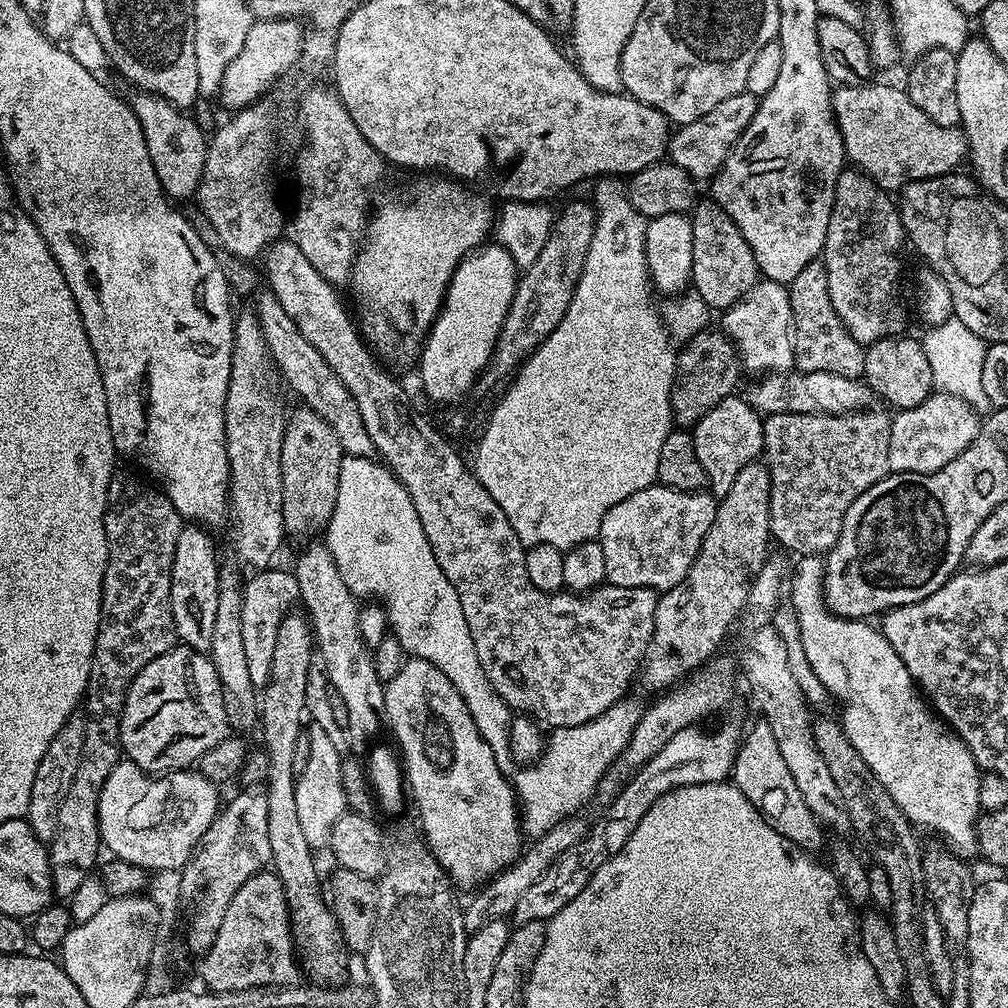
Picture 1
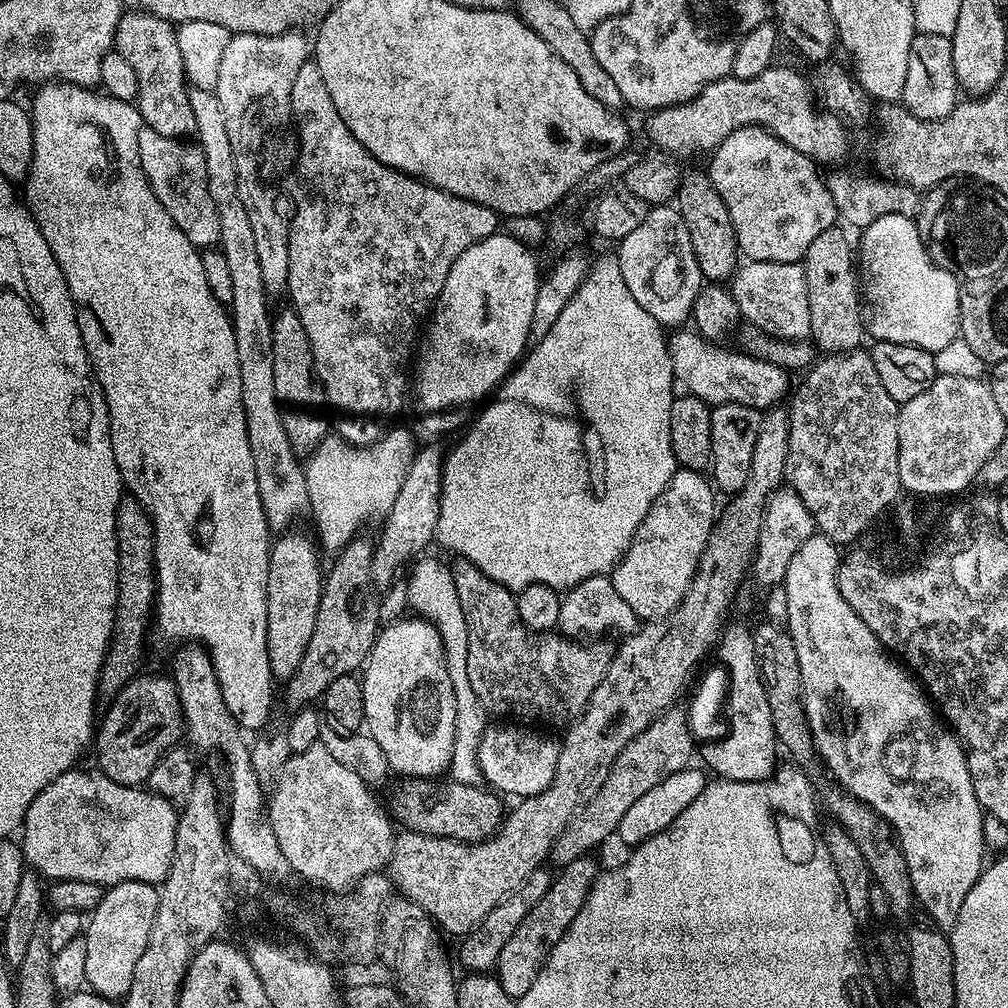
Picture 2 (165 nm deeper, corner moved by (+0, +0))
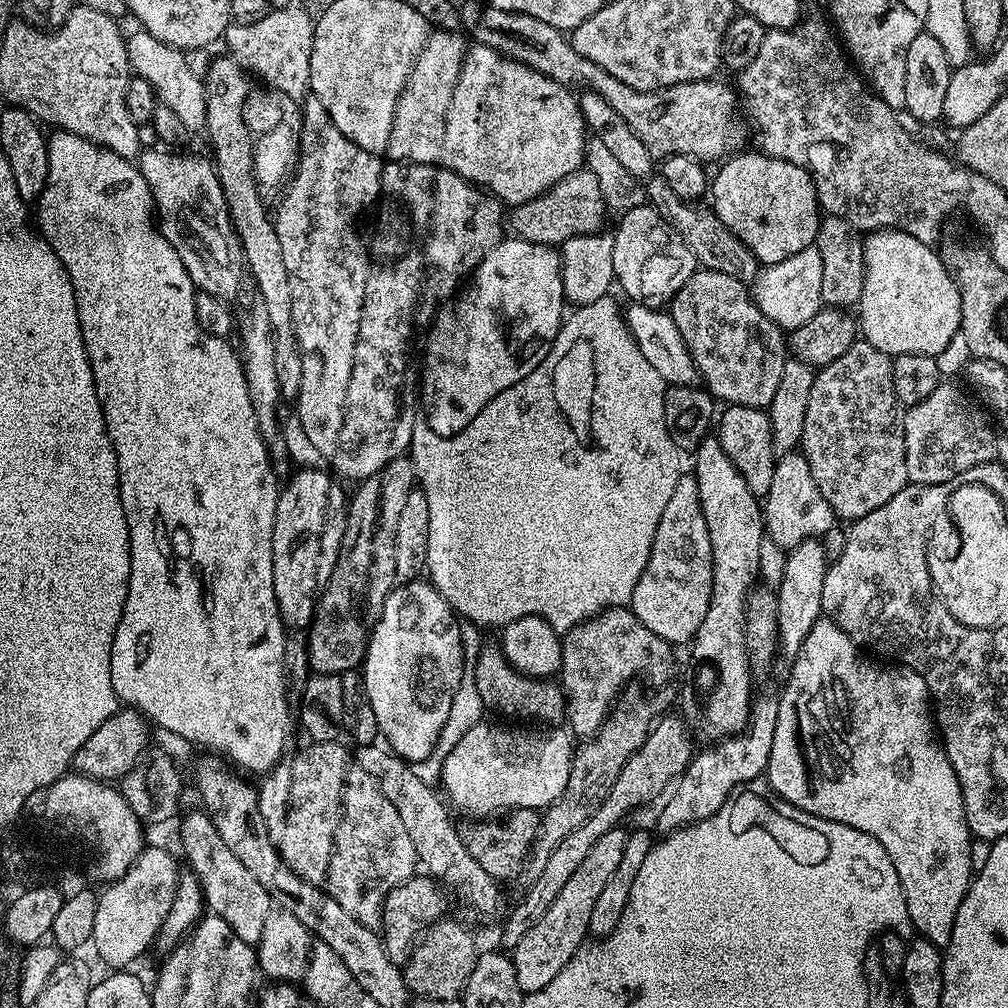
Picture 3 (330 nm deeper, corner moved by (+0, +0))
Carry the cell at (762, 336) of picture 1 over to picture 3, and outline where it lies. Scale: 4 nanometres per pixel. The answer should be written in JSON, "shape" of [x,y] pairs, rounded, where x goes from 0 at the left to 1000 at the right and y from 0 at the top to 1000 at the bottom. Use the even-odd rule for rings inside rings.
{"shape":[[[807,244],[792,248],[792,252],[788,252],[788,256],[780,256],[780,260],[761,263],[751,273],[744,289],[756,312],[776,327],[804,319],[815,305],[815,252]]]}

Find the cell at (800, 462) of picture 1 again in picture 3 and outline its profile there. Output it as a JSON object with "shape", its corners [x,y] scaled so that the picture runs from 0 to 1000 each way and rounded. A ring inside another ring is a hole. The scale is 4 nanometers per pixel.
{"shape":[[[853,335],[843,343],[843,347],[839,347],[839,351],[835,351],[835,355],[813,366],[808,383],[804,385],[804,399],[800,403],[800,419],[793,443],[802,456],[808,478],[812,478],[812,486],[815,486],[815,494],[819,494],[834,517],[856,517],[863,506],[879,502],[891,486],[903,479],[899,470],[898,406],[887,389],[885,359],[886,354]]]}

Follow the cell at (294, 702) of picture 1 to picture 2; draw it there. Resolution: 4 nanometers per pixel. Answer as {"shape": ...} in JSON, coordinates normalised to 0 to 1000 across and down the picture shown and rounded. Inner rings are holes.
{"shape":[[[283,527],[275,535],[279,536],[269,541],[266,550],[264,641],[270,670],[279,677],[289,674],[296,665],[296,659],[300,657],[300,649],[304,649],[304,641],[308,641],[308,629],[312,629],[319,586],[318,549],[314,537],[311,533],[309,536],[302,528],[294,527]]]}

